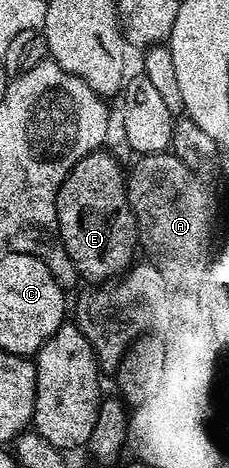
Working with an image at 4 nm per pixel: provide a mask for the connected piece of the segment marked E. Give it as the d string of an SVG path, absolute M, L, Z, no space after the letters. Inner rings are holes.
M105 150L86 154L62 182L56 199L60 240L77 273L88 282L107 282L133 263L132 244L137 243L136 217L128 205L128 189L122 164Z

